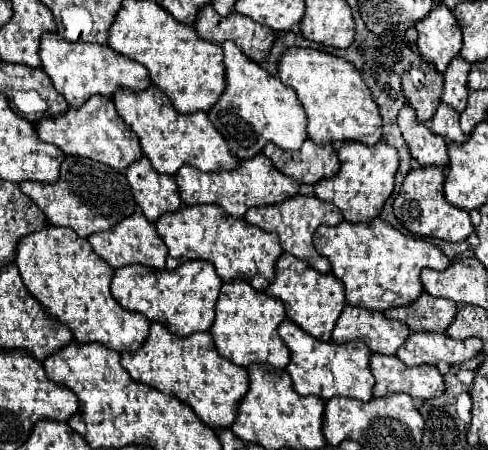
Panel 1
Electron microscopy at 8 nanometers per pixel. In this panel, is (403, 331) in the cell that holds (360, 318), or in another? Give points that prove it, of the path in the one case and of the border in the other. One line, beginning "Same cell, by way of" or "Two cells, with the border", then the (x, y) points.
Same cell, by way of (376, 325), (395, 332)

